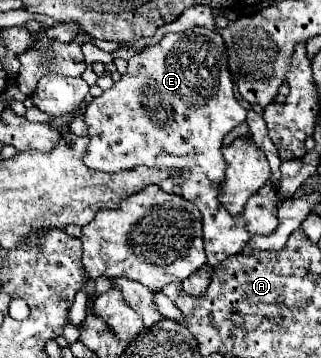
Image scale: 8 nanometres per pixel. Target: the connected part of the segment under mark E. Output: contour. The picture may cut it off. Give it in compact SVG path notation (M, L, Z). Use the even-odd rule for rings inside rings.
M195 26L183 34L167 34L159 44L145 48L129 60L127 72L85 110L89 146L83 156L85 166L101 172L131 170L137 166L157 166L179 170L181 196L193 202L203 218L203 242L209 266L219 266L225 258L239 254L255 234L277 230L279 154L269 156L271 178L237 216L229 214L221 202L221 182L227 162L223 160L223 138L245 120L247 110L237 102L225 58L221 34Z

